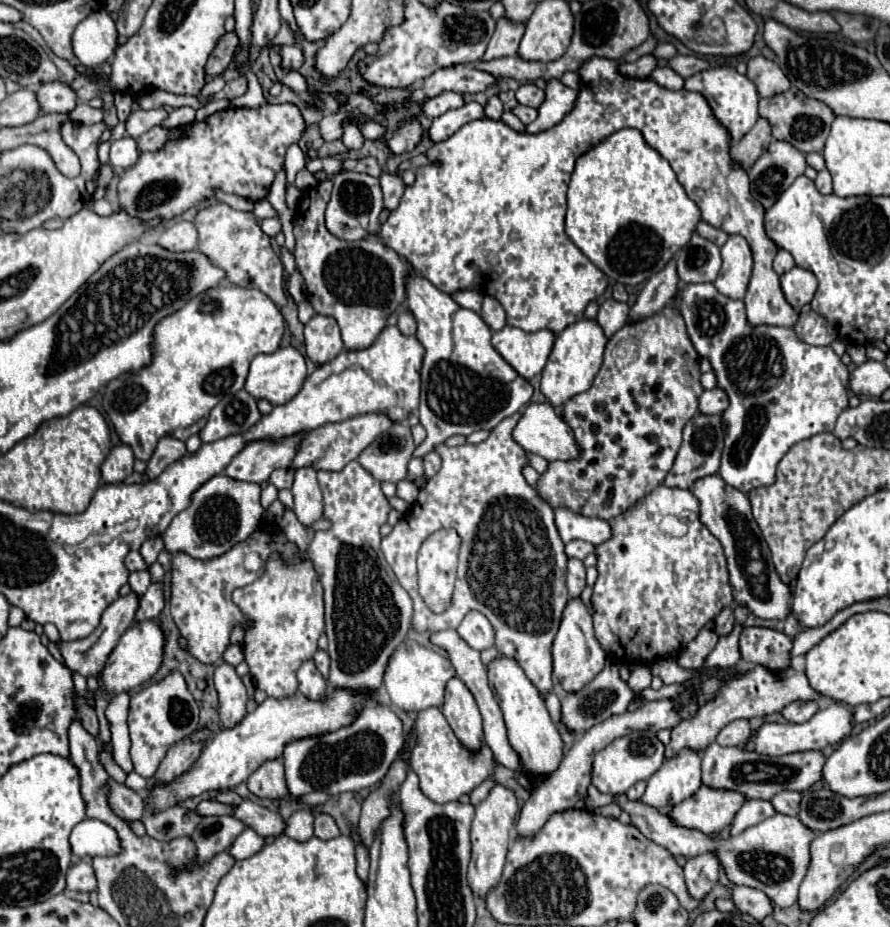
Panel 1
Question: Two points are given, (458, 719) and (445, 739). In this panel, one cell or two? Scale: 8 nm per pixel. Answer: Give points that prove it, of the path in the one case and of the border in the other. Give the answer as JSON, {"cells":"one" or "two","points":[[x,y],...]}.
{"cells":"two","points":[[442,709],[443,716],[447,719],[451,730],[456,734],[461,746],[464,746],[473,756],[476,756],[484,745]]}

